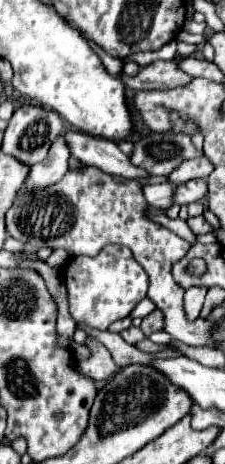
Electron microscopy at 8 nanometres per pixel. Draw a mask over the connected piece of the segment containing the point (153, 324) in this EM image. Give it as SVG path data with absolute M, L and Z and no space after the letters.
M155 309L147 317L143 317L141 329L143 329L145 335L151 335L153 331L163 331L163 313L159 309Z

